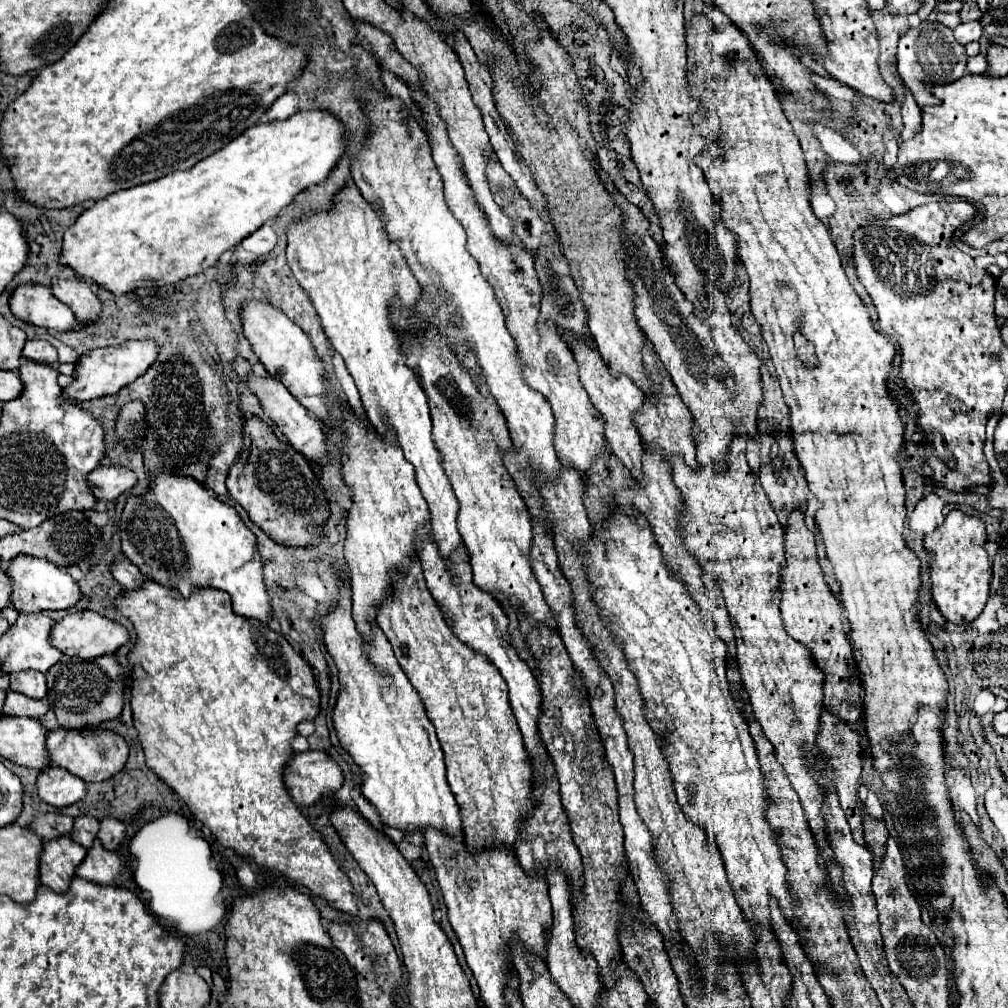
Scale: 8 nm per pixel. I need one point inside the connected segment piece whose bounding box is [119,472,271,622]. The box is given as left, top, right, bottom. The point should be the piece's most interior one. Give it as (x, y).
(178, 528)

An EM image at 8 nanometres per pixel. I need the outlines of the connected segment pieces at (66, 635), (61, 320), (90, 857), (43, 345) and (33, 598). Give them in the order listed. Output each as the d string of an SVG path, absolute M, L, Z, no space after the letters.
M91 610L73 612L73 614L67 614L65 618L57 620L55 626L51 628L51 636L49 636L51 646L55 646L57 650L61 650L67 656L77 656L77 658L97 658L103 654L113 654L127 640L129 640L129 632L121 624L111 622L105 616L91 612Z
M19 284L9 298L9 308L15 318L33 326L53 328L59 332L83 328L83 324L73 318L75 314L43 284Z
M93 840L93 846L87 850L87 856L77 866L75 874L97 884L115 884L119 870L121 870L121 860L117 852L105 850L101 840Z
M27 340L23 348L23 356L37 364L47 364L47 366L57 362L57 350L47 340Z
M15 556L13 560L7 562L5 568L9 580L11 580L11 602L13 608L19 614L33 614L33 612L43 612L43 610L67 610L75 606L81 598L81 590L77 582L59 566L45 558L35 558L35 556Z

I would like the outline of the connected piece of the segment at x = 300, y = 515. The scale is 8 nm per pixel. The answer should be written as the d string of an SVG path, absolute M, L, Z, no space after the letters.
M243 416L243 450L239 454L239 460L229 468L227 490L243 506L251 522L263 528L263 532L267 532L271 538L279 540L279 544L293 544L293 546L319 544L321 528L329 518L329 502L327 502L325 490L321 488L311 464L299 452L295 452L291 444L277 440L271 426L267 426L257 416L251 416L251 418Z

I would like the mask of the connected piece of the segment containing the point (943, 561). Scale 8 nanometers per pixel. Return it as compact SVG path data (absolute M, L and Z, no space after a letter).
M951 510L943 526L924 536L924 546L931 557L931 596L937 604L937 610L949 624L971 624L987 604L991 584L991 560L985 552L985 540L987 530L983 520L967 516L959 510Z

